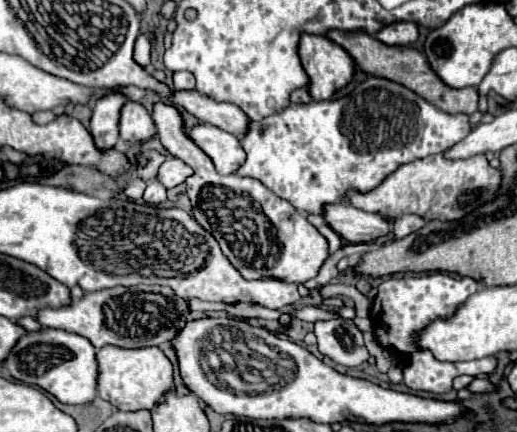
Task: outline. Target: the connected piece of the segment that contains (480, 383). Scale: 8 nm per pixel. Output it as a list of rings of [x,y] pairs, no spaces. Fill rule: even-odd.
[[[477,377],[477,379],[469,385],[469,389],[471,389],[473,393],[491,393],[491,391],[497,391],[497,387],[495,387],[487,377]]]

